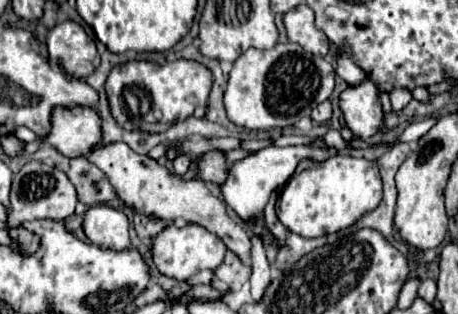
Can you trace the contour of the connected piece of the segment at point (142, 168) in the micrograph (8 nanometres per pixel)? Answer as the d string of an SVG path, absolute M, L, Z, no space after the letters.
M113 143L113 145L97 145L89 155L89 161L93 161L109 181L113 183L119 199L123 199L127 205L131 205L135 211L143 215L157 215L161 219L175 221L183 217L189 223L203 225L207 231L219 235L229 251L233 251L243 263L249 263L251 257L251 237L247 231L233 219L233 215L227 211L223 199L219 197L219 191L209 187L207 183L199 179L183 181L179 175L171 175L165 167L161 167L157 161L149 159L147 155L133 153L125 143Z

